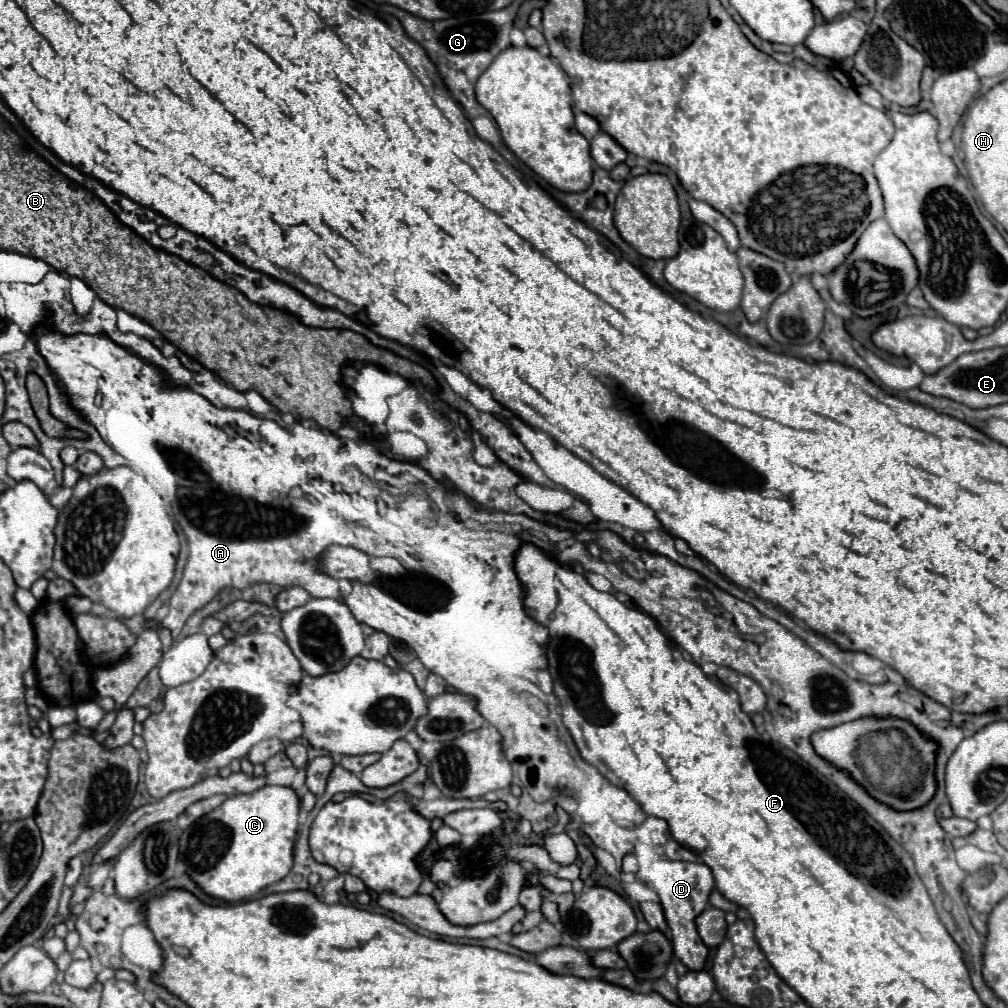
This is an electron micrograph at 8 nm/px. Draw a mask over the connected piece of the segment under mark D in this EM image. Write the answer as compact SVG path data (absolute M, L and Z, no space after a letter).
M655 859L655 861L641 861L637 877L661 897L661 905L665 909L667 923L671 927L671 941L675 947L675 957L681 959L691 971L703 971L705 961L707 961L707 945L701 941L697 933L695 917L707 907L707 899L713 889L711 869L705 863Z

